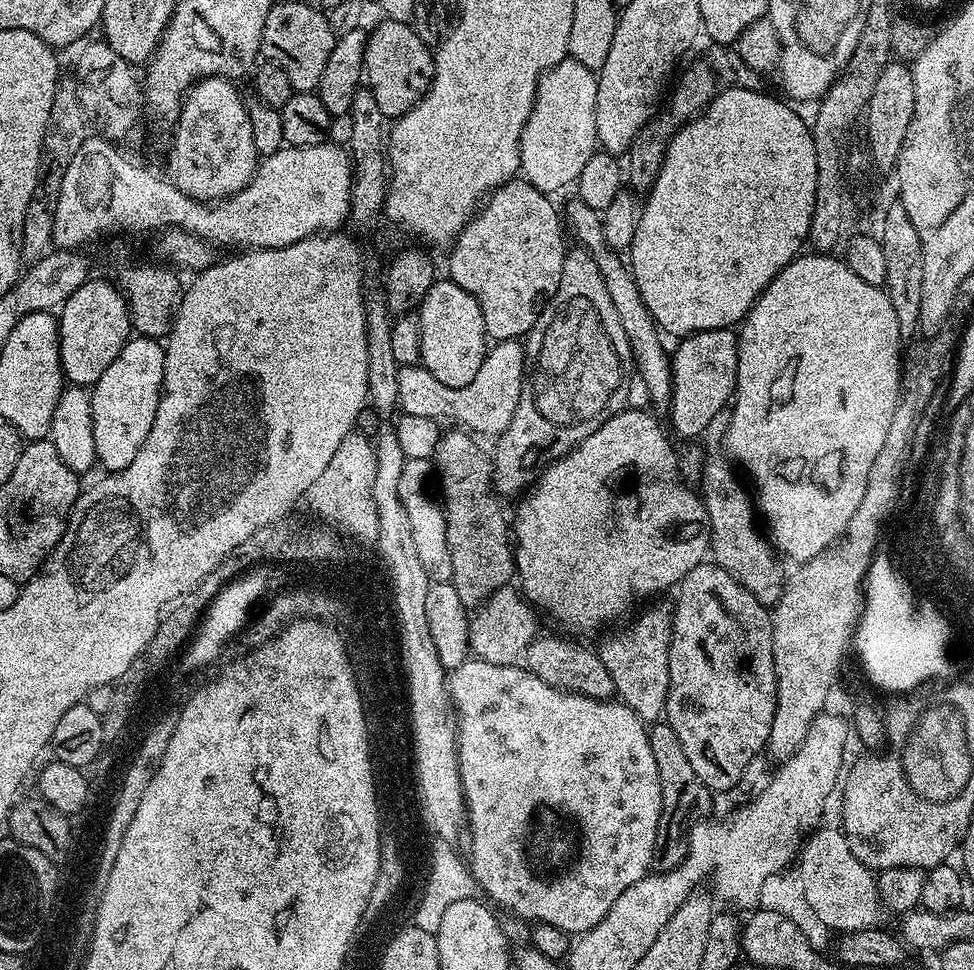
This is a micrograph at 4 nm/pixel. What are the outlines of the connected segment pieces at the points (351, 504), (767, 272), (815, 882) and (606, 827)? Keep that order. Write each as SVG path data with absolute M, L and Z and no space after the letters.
M359 430L349 432L346 438L342 438L342 446L334 450L334 458L330 458L326 470L318 474L312 492L316 507L324 516L328 516L328 519L337 521L338 531L347 529L347 533L356 533L367 540L376 539L378 516L372 501L375 473L376 450L373 441Z
M728 88L725 92L724 89L717 91L716 97L704 107L704 111L676 129L676 133L668 141L668 149L660 172L652 187L648 189L640 209L638 230L634 230L630 249L632 276L636 280L644 304L665 333L673 332L676 338L683 338L694 332L705 332L711 328L739 325L751 312L753 304L762 295L764 288L789 262L801 255L803 248L800 247L803 244L805 246L809 239L811 218L814 217L815 188L818 186L815 142L812 141L811 127L807 123L804 125L803 118L792 109L795 107L783 99L780 100L775 100L764 92L755 92L752 88Z
M821 827L805 839L798 857L804 898L813 914L839 933L877 927L882 905L873 871L855 858L843 831Z
M477 658L467 659L451 673L450 699L458 721L460 781L464 787L466 832L472 835L468 840L466 863L479 891L484 891L483 895L493 905L501 904L506 911L521 916L527 922L558 926L569 934L589 932L598 926L598 922L602 922L602 918L606 918L606 910L618 902L618 894L622 894L622 890L630 890L630 886L649 875L652 868L662 810L662 786L658 778L658 765L650 750L645 721L619 699L595 700L577 692L566 692L563 688L542 682L542 678L529 672L527 667L516 664L492 665Z

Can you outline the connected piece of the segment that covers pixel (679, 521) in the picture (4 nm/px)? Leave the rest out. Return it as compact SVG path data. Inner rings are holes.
M628 408L617 416L610 417L602 426L598 426L598 430L594 430L594 434L587 436L572 451L549 463L539 473L527 495L519 501L521 504L516 508L516 521L514 519L511 521L510 528L514 533L514 568L518 573L518 580L520 576L519 591L523 598L537 609L545 608L565 628L561 628L565 633L580 634L576 632L592 632L595 628L604 628L608 620L616 620L619 616L626 615L635 606L636 600L644 600L647 596L662 591L663 588L671 589L679 585L680 579L690 574L694 566L705 563L706 517L703 499L697 493L695 496L690 489L676 484L676 456L668 445L669 433L667 431L664 433L660 429L659 422L649 412L639 408Z

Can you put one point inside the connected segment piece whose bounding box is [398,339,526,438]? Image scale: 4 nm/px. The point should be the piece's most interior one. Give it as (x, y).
(487, 404)

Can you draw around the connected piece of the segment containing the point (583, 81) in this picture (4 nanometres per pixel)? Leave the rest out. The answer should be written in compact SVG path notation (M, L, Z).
M571 58L558 62L540 77L532 113L520 135L520 172L523 179L530 181L540 192L556 194L567 184L575 185L586 162L592 158L588 152L568 152L568 124L572 124L572 120L588 120L588 116L595 114L596 85L597 73Z

